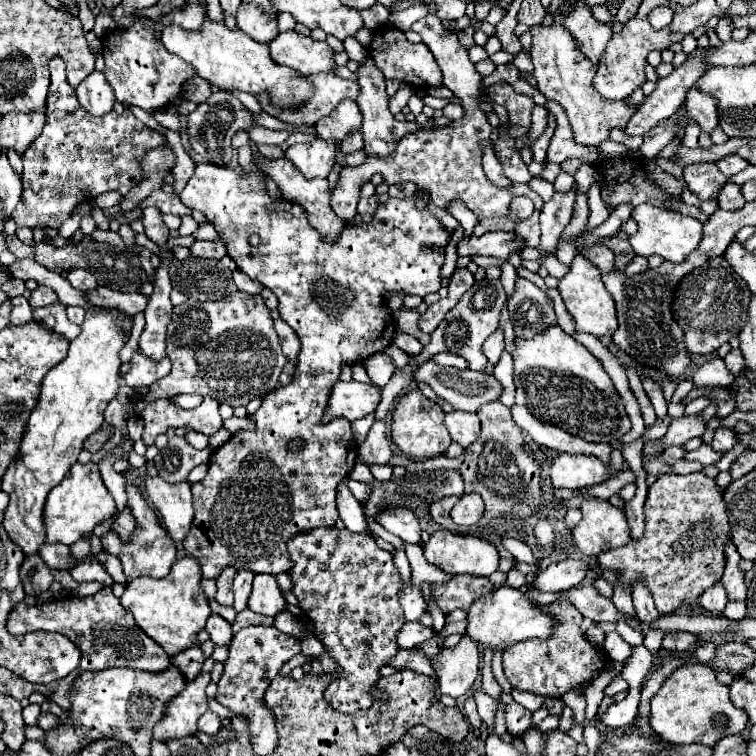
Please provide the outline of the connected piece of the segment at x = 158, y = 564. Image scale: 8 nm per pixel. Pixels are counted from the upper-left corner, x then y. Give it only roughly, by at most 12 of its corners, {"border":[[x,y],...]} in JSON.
{"border":[[126,486],[138,530],[128,544],[102,536],[118,556],[127,582],[162,578],[176,546],[140,490]]}

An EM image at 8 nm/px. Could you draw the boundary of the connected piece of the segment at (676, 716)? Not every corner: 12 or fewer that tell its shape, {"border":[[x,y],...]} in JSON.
{"border":[[684,664],[650,700],[670,744],[714,748],[746,712],[708,664]]}

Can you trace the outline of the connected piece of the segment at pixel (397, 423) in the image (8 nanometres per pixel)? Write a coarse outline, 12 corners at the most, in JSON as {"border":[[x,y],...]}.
{"border":[[418,388],[400,398],[392,440],[410,458],[444,454],[444,412]]}

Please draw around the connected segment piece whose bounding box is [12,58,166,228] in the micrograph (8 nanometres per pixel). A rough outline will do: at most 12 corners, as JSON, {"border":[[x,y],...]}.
{"border":[[50,60],[46,124],[22,152],[16,226],[142,180],[166,144],[130,110],[94,118]]}

